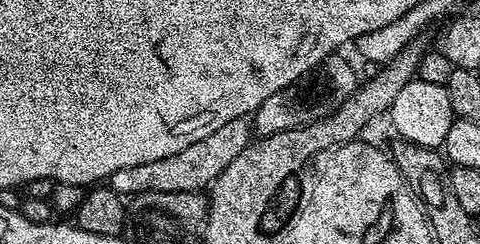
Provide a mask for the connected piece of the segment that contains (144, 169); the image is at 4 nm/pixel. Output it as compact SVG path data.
M247 118L232 119L232 123L224 123L212 135L200 139L200 143L192 143L192 147L184 147L184 151L176 151L176 155L168 155L168 159L156 159L156 163L140 163L140 167L123 167L108 178L108 187L116 191L124 199L135 197L137 193L148 191L184 191L197 193L213 185L214 180L248 147L252 140L252 125Z

